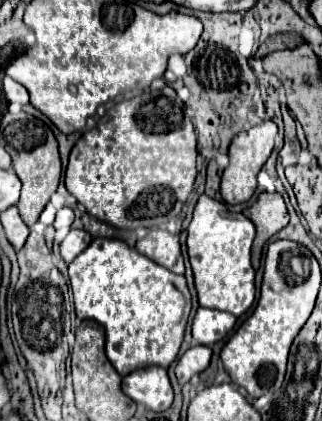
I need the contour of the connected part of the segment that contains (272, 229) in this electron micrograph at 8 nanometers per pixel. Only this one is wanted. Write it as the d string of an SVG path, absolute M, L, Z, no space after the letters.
M260 193L252 207L246 209L246 217L256 225L256 239L252 245L252 265L260 267L260 257L266 241L288 225L288 209L280 193Z

